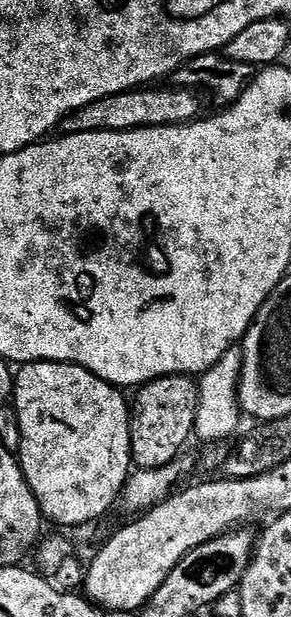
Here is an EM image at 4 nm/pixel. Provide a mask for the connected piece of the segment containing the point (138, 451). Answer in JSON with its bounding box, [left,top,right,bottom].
[129,375,197,469]

